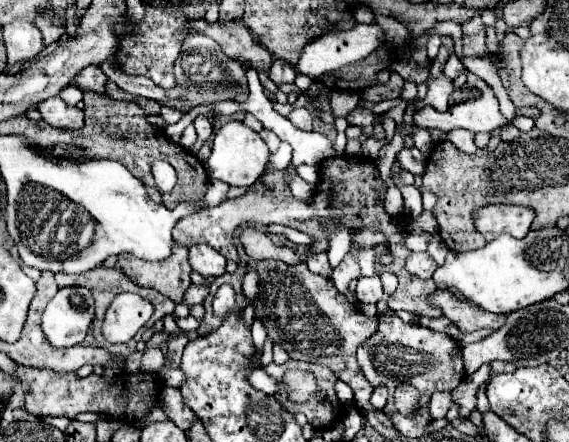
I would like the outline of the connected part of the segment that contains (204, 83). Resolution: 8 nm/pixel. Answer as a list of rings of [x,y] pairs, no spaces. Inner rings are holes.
[[[202,34],[190,36],[182,44],[180,58],[178,58],[178,86],[174,90],[162,90],[150,78],[144,78],[144,76],[128,76],[112,60],[114,58],[108,58],[106,62],[102,62],[100,68],[124,92],[156,100],[158,104],[174,108],[174,110],[182,110],[182,108],[192,110],[196,106],[206,106],[206,104],[214,104],[214,102],[222,102],[222,100],[234,100],[236,94],[242,94],[242,92],[248,90],[246,72],[240,70],[240,62],[236,62],[232,58],[226,58],[226,54],[222,54],[222,48],[212,38],[202,36]],[[186,56],[194,56],[194,60],[190,62],[190,60],[186,60]]]

